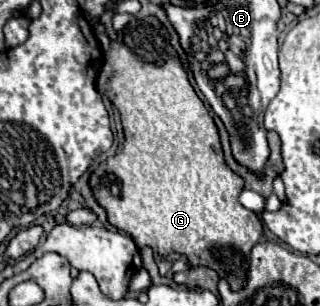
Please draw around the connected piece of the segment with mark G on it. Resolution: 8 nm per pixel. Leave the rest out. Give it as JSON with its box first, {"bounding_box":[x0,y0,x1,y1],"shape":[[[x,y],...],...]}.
{"bounding_box":[89,16,263,290],"shape":[[[147,16],[147,18],[141,18],[141,20],[129,22],[123,30],[119,30],[119,32],[117,32],[117,40],[111,42],[111,46],[109,46],[109,50],[107,50],[107,54],[105,54],[105,62],[103,62],[103,68],[101,68],[97,86],[99,86],[99,90],[103,90],[103,92],[109,96],[109,100],[111,100],[111,102],[115,104],[115,108],[119,110],[121,122],[123,122],[123,130],[125,130],[125,144],[123,144],[123,150],[117,152],[113,158],[107,158],[107,166],[95,166],[95,168],[91,170],[91,178],[89,178],[97,202],[107,210],[109,222],[111,222],[113,226],[117,226],[119,230],[127,232],[127,234],[135,240],[135,244],[137,244],[139,248],[149,246],[149,248],[153,248],[153,252],[157,252],[159,256],[169,256],[169,254],[173,254],[173,252],[185,254],[191,266],[207,266],[207,268],[213,268],[221,278],[229,280],[231,284],[235,282],[235,288],[237,288],[237,290],[239,290],[239,286],[243,288],[243,286],[247,284],[249,252],[251,252],[251,248],[253,248],[255,244],[259,244],[259,242],[263,240],[263,224],[261,224],[261,220],[259,220],[259,216],[257,216],[255,212],[243,208],[241,202],[239,202],[239,194],[241,194],[241,190],[245,188],[245,180],[243,180],[239,174],[235,174],[235,172],[227,166],[227,162],[225,162],[225,158],[223,158],[223,148],[221,148],[221,140],[219,140],[219,130],[217,130],[217,126],[215,126],[215,122],[213,122],[213,118],[211,118],[211,114],[207,112],[205,104],[199,100],[197,92],[195,92],[193,86],[189,84],[187,72],[185,72],[185,68],[183,68],[183,64],[181,64],[177,52],[173,50],[171,42],[169,42],[169,32],[167,32],[167,28],[165,28],[155,16]]]}

